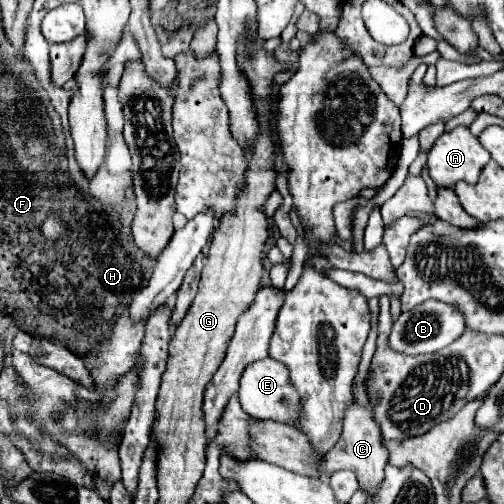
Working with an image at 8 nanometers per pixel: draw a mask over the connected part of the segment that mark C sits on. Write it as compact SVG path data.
M364 381L364 391L366 391L366 397L368 397L368 405L360 405L356 401L352 401L352 405L348 405L348 409L344 413L344 431L342 431L342 437L324 455L322 467L326 469L328 475L334 469L350 467L356 474L359 487L366 489L368 493L372 493L382 483L382 479L384 479L384 467L388 463L388 449L384 449L384 439L382 439L382 433L380 433L380 425L372 417L372 397L368 393L366 381Z

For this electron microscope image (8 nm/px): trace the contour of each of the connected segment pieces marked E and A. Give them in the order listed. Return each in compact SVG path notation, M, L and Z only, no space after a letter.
M266 357L246 367L240 379L240 403L248 415L262 421L280 421L284 425L296 427L296 417L300 417L300 395L296 393L296 389L292 389L288 367L272 357Z
M456 127L450 133L442 133L434 147L430 149L428 155L428 167L430 167L430 177L438 187L450 187L454 189L454 185L458 181L466 181L470 185L474 185L478 181L478 175L482 171L482 167L490 161L490 153L480 145L480 141L470 133L468 127Z

